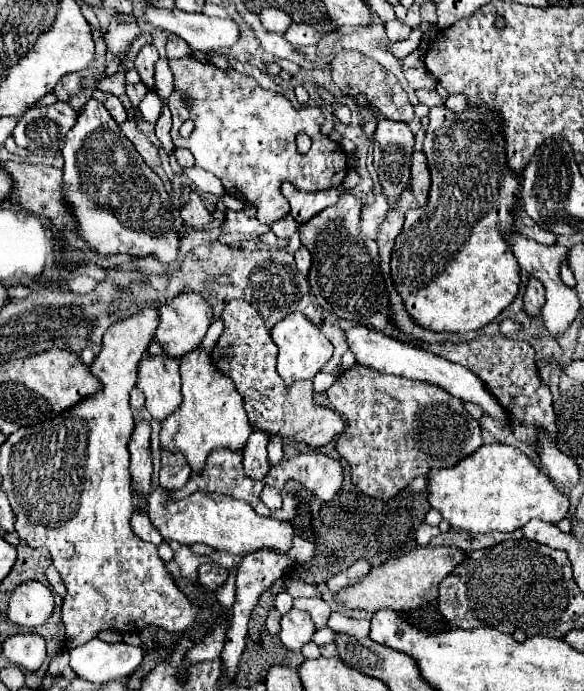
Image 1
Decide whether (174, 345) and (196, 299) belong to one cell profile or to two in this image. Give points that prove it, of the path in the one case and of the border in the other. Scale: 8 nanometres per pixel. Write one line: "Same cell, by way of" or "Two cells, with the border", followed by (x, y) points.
Same cell, by way of (189, 324)

